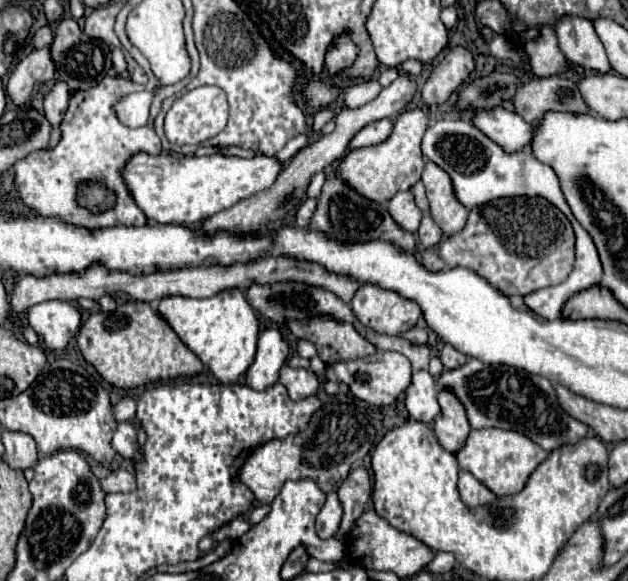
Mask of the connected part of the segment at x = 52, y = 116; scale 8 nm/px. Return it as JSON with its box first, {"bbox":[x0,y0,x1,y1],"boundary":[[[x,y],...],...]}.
{"bbox":[45,81,71,149],"boundary":[[[57,81],[51,89],[51,93],[45,97],[45,119],[53,125],[51,135],[49,135],[49,145],[45,149],[53,149],[53,145],[57,145],[57,141],[61,139],[59,125],[65,117],[69,95],[71,95],[71,89],[63,81]]]}

